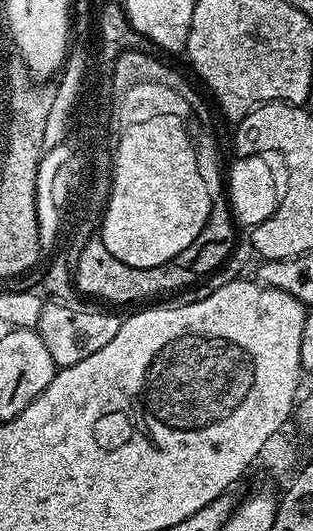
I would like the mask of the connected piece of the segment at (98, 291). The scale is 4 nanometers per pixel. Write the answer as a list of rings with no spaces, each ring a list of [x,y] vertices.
[[[92,242],[82,255],[79,267],[79,282],[82,283],[84,295],[89,298],[103,298],[106,302],[115,302],[126,306],[129,302],[146,304],[149,298],[158,298],[161,294],[177,295],[179,291],[193,287],[196,276],[188,268],[177,264],[167,264],[156,268],[132,268],[131,265],[112,256],[110,250],[103,250],[99,242]]]

